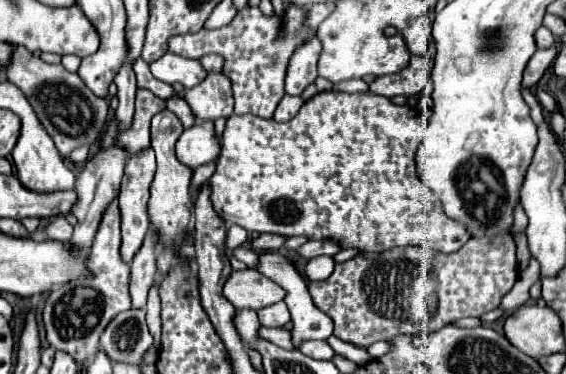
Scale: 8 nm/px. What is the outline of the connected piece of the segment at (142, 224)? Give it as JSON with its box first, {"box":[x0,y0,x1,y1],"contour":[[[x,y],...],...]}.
{"box":[120,149,154,263],"contour":[[[146,149],[142,151],[142,155],[134,155],[134,159],[126,161],[126,169],[124,169],[124,177],[122,177],[122,191],[120,191],[120,213],[122,213],[122,247],[120,247],[120,257],[124,263],[132,263],[134,255],[138,253],[138,249],[142,247],[142,241],[150,229],[150,221],[148,221],[148,213],[146,213],[146,203],[148,203],[148,187],[150,181],[154,177],[154,151]]]}

